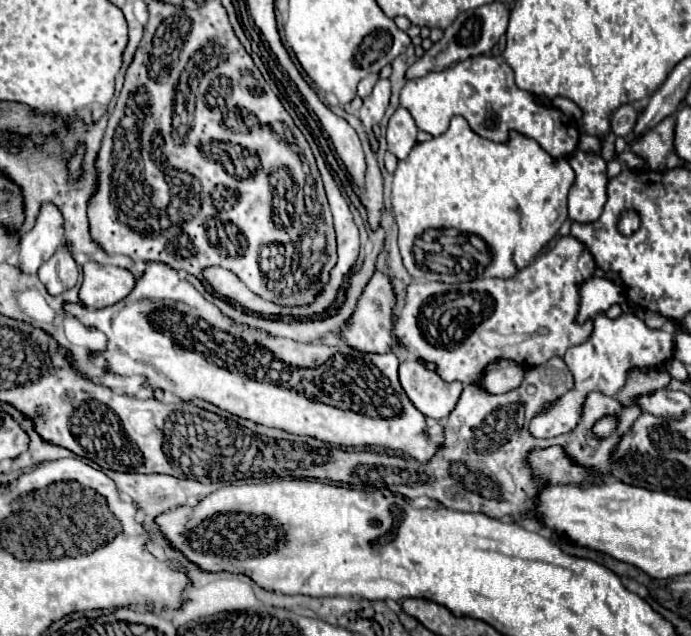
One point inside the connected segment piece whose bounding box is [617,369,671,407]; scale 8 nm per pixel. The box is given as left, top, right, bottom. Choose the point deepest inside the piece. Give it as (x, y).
(640, 382)

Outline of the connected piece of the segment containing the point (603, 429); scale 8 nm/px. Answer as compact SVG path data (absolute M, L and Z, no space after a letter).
M605 415L593 425L593 433L595 437L609 437L617 429L617 425L619 425L617 415Z

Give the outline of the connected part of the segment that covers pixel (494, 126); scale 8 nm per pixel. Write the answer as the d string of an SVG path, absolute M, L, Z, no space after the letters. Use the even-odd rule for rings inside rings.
M501 55L497 57L471 57L457 63L451 69L429 73L421 79L407 81L400 92L400 106L409 109L421 131L439 137L447 131L451 117L461 115L469 127L483 139L495 143L507 143L509 131L517 131L529 139L535 139L555 161L571 157L577 151L579 127L577 121L567 117L555 107L545 107L537 99L521 91L513 81L513 71Z

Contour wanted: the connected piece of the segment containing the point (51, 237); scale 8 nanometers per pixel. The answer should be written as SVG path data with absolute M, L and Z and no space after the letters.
M45 203L37 217L35 227L23 235L19 243L19 269L35 275L37 269L57 251L63 243L63 219L53 203Z

